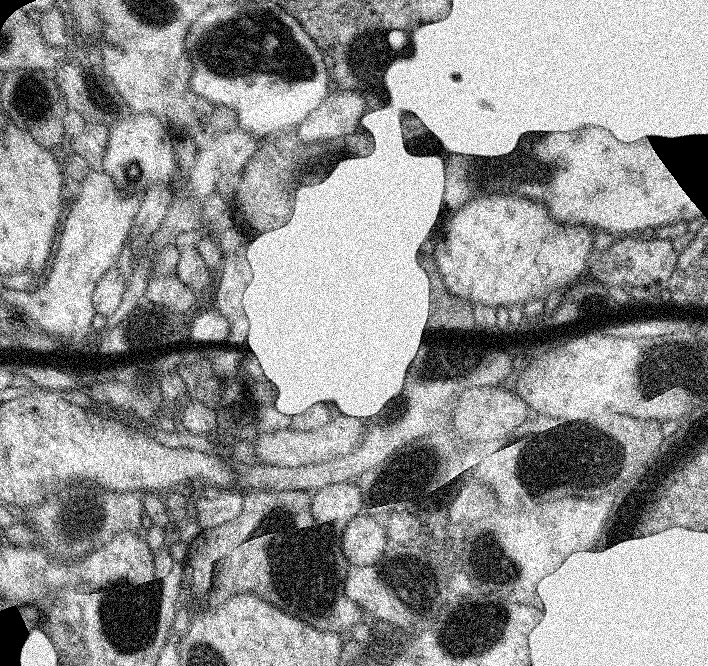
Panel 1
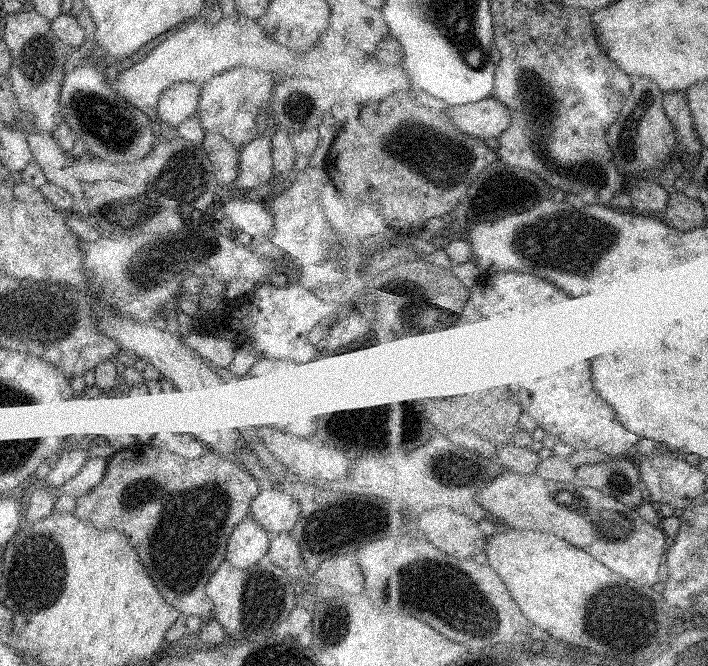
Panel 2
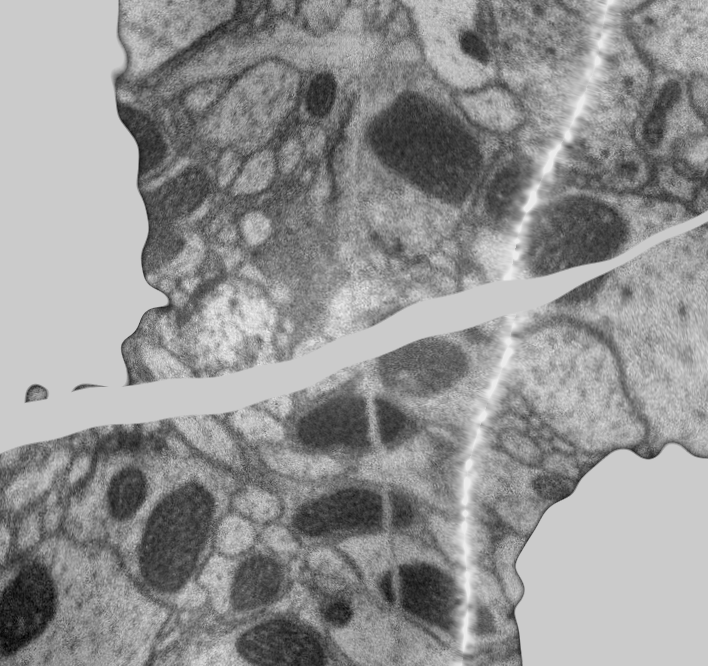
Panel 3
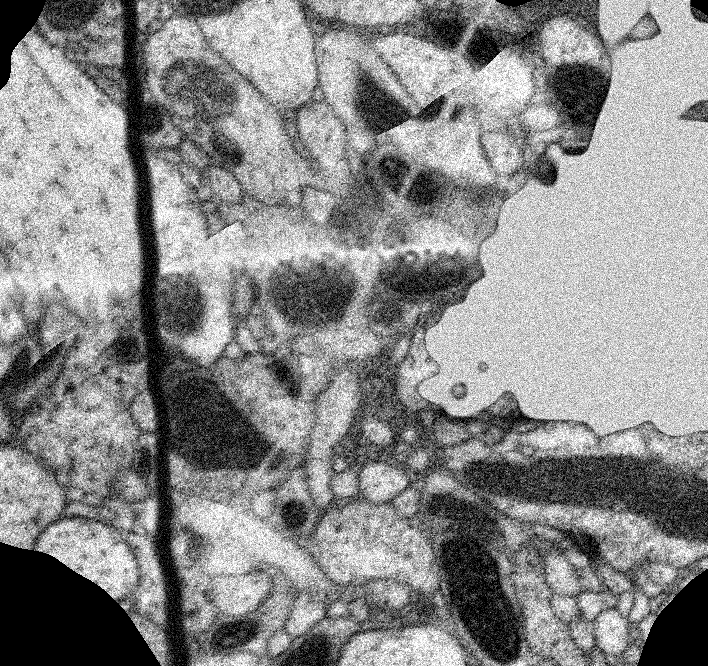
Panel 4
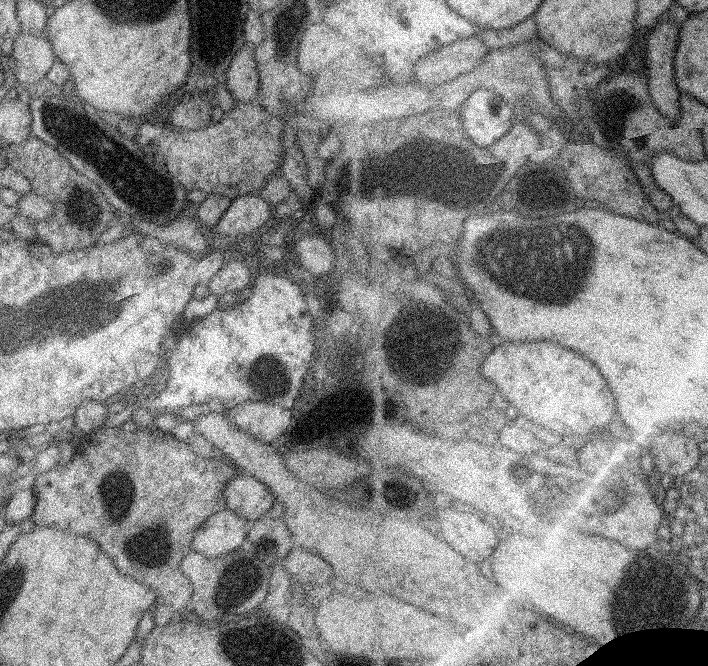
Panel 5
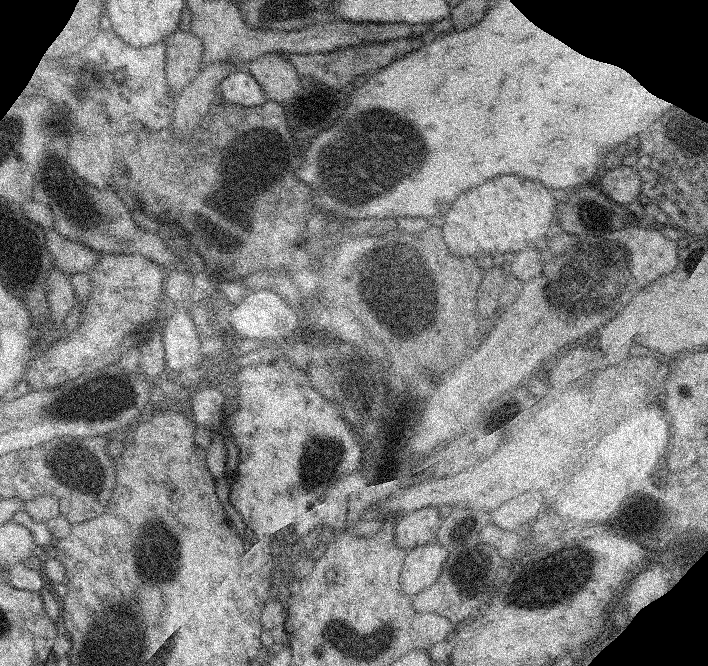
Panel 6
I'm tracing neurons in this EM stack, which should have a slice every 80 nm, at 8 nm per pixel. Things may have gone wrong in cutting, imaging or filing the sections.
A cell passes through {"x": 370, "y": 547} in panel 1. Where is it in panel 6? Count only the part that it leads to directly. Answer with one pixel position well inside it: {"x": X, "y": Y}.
{"x": 422, "y": 565}

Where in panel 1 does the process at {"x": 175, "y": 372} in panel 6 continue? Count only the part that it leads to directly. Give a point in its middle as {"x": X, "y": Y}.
{"x": 191, "y": 268}

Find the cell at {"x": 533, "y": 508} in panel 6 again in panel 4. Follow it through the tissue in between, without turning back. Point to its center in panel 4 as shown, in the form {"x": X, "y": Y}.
{"x": 504, "y": 154}

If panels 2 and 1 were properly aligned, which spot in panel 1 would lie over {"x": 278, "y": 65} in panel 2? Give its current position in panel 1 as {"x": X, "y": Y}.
{"x": 157, "y": 194}

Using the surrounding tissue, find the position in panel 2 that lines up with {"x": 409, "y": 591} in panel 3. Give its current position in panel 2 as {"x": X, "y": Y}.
{"x": 406, "y": 589}

